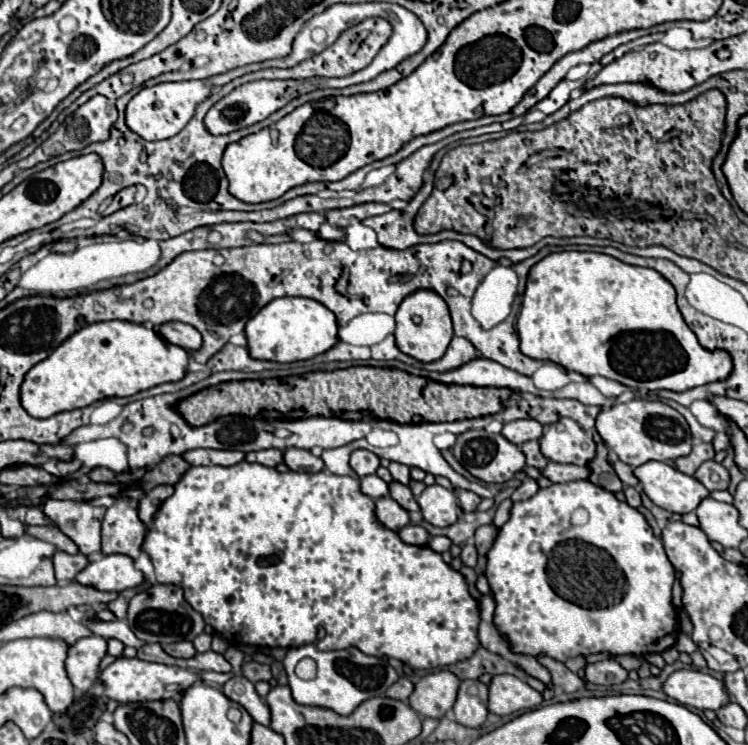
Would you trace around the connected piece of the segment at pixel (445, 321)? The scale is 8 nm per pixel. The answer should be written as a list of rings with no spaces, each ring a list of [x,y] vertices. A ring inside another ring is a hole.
[[[420,289],[420,291],[408,295],[396,311],[394,337],[396,337],[396,345],[402,353],[406,353],[422,363],[432,363],[432,361],[438,361],[440,357],[444,357],[444,353],[448,351],[448,345],[454,337],[450,311],[448,311],[448,305],[444,303],[444,299],[438,293],[428,291],[428,289]]]

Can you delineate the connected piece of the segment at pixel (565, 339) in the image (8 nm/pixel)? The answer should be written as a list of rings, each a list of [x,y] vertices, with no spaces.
[[[560,251],[560,253],[552,253],[548,257],[544,257],[542,261],[538,261],[528,275],[528,285],[522,297],[522,309],[518,315],[518,323],[516,323],[516,331],[520,337],[520,351],[526,357],[532,359],[540,359],[540,361],[552,361],[556,365],[562,365],[566,371],[574,371],[580,373],[584,377],[606,377],[612,381],[618,381],[626,387],[630,387],[638,397],[646,397],[648,391],[660,391],[660,389],[668,389],[668,391],[688,391],[700,385],[708,385],[708,383],[716,383],[716,381],[724,381],[724,377],[728,377],[728,373],[732,373],[732,357],[728,357],[728,353],[724,353],[722,349],[704,349],[698,343],[696,333],[692,333],[692,329],[686,325],[686,321],[682,319],[682,313],[678,311],[676,305],[676,289],[672,289],[672,283],[666,281],[660,273],[656,273],[654,269],[644,269],[644,267],[634,267],[634,265],[626,265],[610,255],[604,253],[594,253],[594,251]]]

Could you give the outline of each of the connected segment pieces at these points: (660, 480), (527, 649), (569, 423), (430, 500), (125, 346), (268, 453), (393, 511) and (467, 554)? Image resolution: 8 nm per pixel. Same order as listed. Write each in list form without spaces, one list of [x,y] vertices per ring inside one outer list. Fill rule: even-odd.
[[[648,461],[636,467],[634,475],[644,485],[644,493],[652,503],[670,513],[684,515],[696,511],[696,505],[700,505],[704,497],[710,497],[710,491],[704,489],[696,477],[684,475],[662,461]]]
[[[590,481],[554,483],[540,489],[534,497],[514,503],[510,519],[498,529],[486,559],[484,575],[496,601],[494,625],[514,653],[532,657],[544,653],[564,663],[570,657],[586,655],[578,653],[578,639],[584,635],[584,629],[594,625],[602,629],[618,627],[626,633],[644,633],[644,651],[654,649],[662,653],[676,643],[676,631],[680,629],[672,603],[672,585],[676,577],[660,539],[654,537],[638,509],[618,501],[614,493]],[[576,509],[586,509],[590,517],[582,523],[574,521],[572,513]]]
[[[568,417],[544,427],[540,449],[550,461],[572,465],[588,465],[596,455],[592,435],[586,435],[580,425]]]
[[[430,485],[422,491],[418,505],[422,509],[422,517],[428,523],[436,527],[448,527],[458,519],[458,505],[454,501],[456,497],[452,491],[440,485]]]
[[[128,321],[92,323],[68,337],[48,359],[34,365],[22,383],[22,407],[36,419],[82,409],[108,397],[132,397],[140,391],[186,377],[190,353],[168,345],[156,331]]]
[[[264,449],[264,451],[256,451],[256,453],[248,453],[246,461],[276,467],[276,465],[280,465],[284,461],[284,457],[282,457],[282,451],[278,451],[278,449]]]
[[[382,497],[376,499],[376,519],[392,531],[400,531],[402,527],[406,527],[410,523],[410,515],[390,497]]]
[[[468,541],[464,547],[462,547],[462,553],[460,553],[460,559],[464,565],[468,567],[474,567],[476,565],[476,559],[478,559],[478,553],[476,553],[476,547],[472,541]]]

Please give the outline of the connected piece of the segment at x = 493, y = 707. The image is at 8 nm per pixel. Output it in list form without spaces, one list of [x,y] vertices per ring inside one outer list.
[[[496,675],[490,683],[488,709],[496,715],[510,715],[516,711],[530,711],[540,707],[542,693],[534,691],[528,683],[514,675]]]

